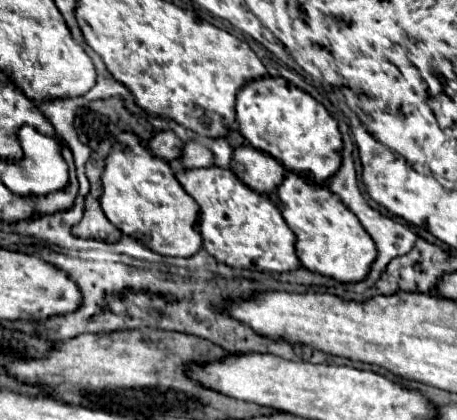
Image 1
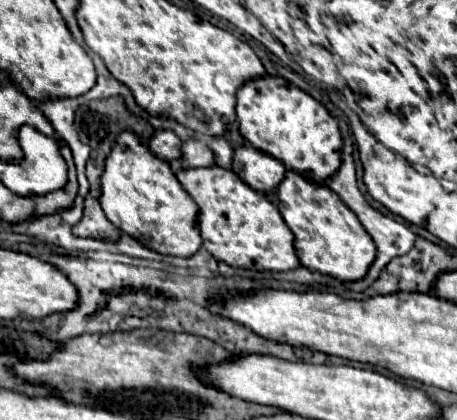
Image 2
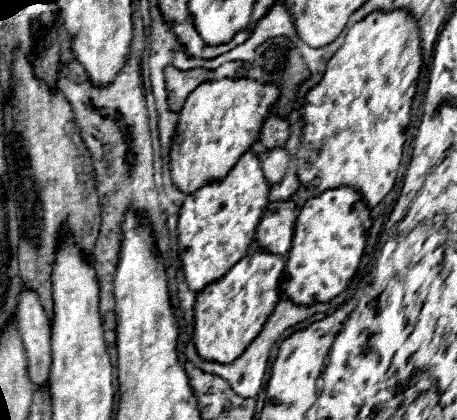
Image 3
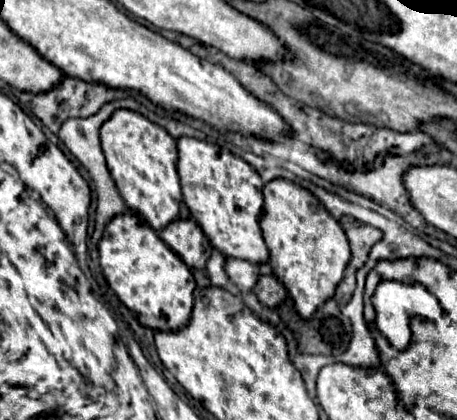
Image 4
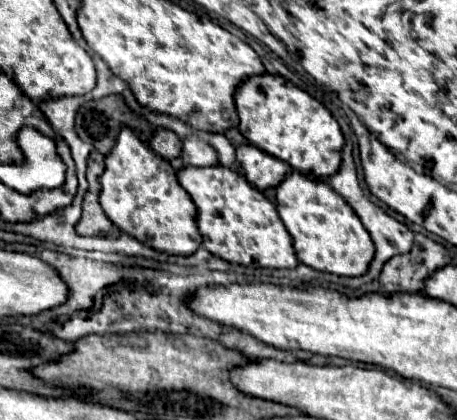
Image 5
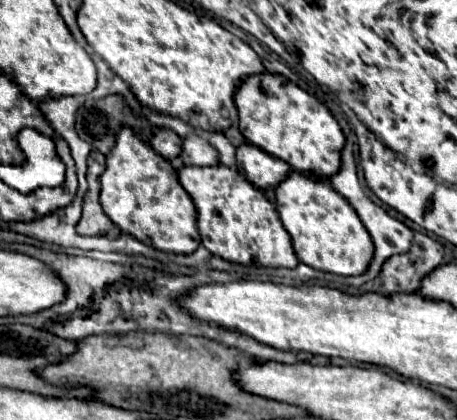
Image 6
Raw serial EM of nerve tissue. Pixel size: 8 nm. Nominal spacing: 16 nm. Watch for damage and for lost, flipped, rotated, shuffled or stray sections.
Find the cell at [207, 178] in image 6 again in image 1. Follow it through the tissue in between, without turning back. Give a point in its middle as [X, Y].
[240, 228]

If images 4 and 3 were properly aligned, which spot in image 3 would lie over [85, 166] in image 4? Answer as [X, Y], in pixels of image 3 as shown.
[268, 355]

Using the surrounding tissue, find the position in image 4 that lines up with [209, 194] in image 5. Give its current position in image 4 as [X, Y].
[243, 231]

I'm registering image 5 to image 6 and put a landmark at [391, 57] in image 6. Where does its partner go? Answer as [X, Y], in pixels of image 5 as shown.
[391, 57]

